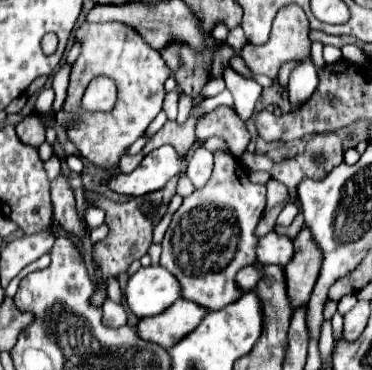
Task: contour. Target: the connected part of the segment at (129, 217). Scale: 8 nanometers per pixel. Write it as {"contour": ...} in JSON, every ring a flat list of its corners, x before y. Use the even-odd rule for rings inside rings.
{"contour":[[176,175,176,179,170,179,166,183,164,189,160,191,154,191,154,193,148,193,148,195,142,195,142,197,134,197,124,202,115,202,109,200,104,195,96,193,91,190,85,190,84,195,88,199,86,201,91,201,96,204,96,207,104,209,106,213,106,225,110,227,110,233,104,241,96,243,94,245,94,263,102,269,102,277,118,277,120,273,124,273,132,261,136,259,142,259,142,255,148,253,148,247,152,245,152,231,154,227,160,223,160,219,164,217,164,213,168,211,168,203,170,199,174,197,176,193,176,183,178,183,180,175]]}

